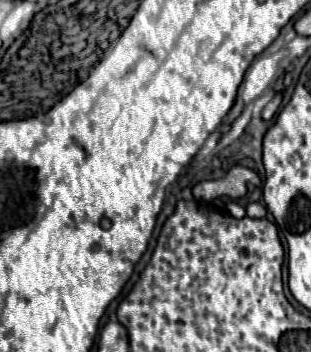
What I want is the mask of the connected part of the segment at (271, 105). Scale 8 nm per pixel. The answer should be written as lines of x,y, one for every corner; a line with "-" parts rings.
279,91
279,93
275,93
275,97
263,107
263,113
261,113
261,117
265,119
265,121
271,121
273,119
273,115
277,113
277,109
279,109
279,105
281,105
281,99
283,99
283,93

